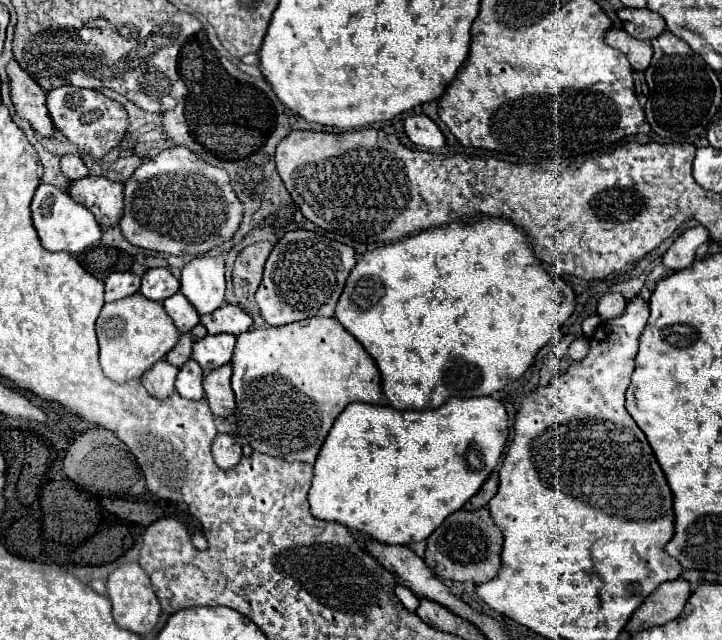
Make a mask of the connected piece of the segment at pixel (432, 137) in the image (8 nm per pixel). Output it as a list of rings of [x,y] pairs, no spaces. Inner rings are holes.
[[[425,114],[407,116],[403,120],[403,126],[405,126],[405,132],[407,132],[407,136],[413,144],[419,144],[419,146],[425,146],[425,148],[431,148],[431,150],[441,148],[445,144],[445,138],[443,138],[441,130]]]

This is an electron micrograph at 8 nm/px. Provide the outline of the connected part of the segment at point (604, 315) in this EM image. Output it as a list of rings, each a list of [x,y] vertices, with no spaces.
[[[615,292],[615,294],[605,294],[601,300],[599,300],[599,306],[597,306],[597,314],[601,320],[611,320],[611,318],[617,318],[617,316],[623,316],[623,310],[625,310],[625,296]]]

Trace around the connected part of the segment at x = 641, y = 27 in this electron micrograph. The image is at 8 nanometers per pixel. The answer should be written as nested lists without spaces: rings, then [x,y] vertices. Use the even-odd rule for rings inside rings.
[[[621,8],[617,12],[617,16],[623,20],[623,28],[637,40],[653,40],[657,36],[661,36],[661,32],[665,32],[665,20],[649,10],[635,10],[635,8]]]

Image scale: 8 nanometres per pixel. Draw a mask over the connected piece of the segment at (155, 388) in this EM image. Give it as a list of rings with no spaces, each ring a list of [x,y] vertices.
[[[161,360],[149,372],[145,372],[141,376],[141,382],[153,398],[165,400],[175,392],[173,384],[175,384],[177,372],[179,372],[179,368],[173,368],[167,360]]]

